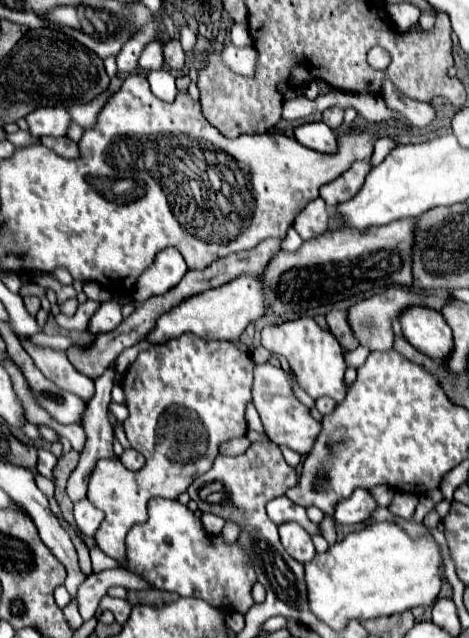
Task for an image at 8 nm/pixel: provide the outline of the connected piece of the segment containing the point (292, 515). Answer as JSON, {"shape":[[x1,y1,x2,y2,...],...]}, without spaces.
{"shape":[[285,495,277,497,273,501,269,501,267,505,267,515,271,521,275,521,277,525,287,523,287,521,297,521,301,527,305,527,311,535,319,535,319,525,313,525,307,515,305,515,305,507,295,505,293,501,289,501]]}

